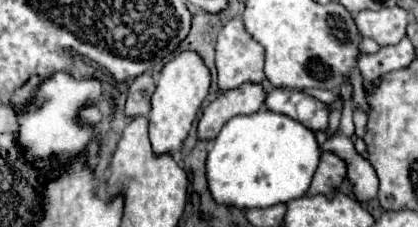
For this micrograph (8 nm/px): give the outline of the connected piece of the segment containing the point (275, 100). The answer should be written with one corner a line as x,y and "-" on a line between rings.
275,89
267,95
267,109
289,115
297,119
297,103
305,99
307,95
303,91
293,91
293,89

